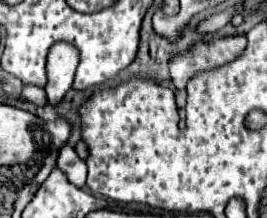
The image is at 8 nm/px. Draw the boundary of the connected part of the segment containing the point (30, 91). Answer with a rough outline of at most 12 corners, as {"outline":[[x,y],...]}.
{"outline":[[23,85],[23,97],[37,106],[47,103],[43,88]]}

